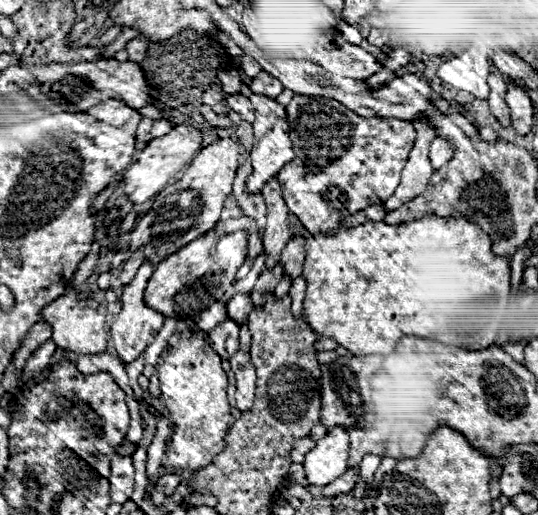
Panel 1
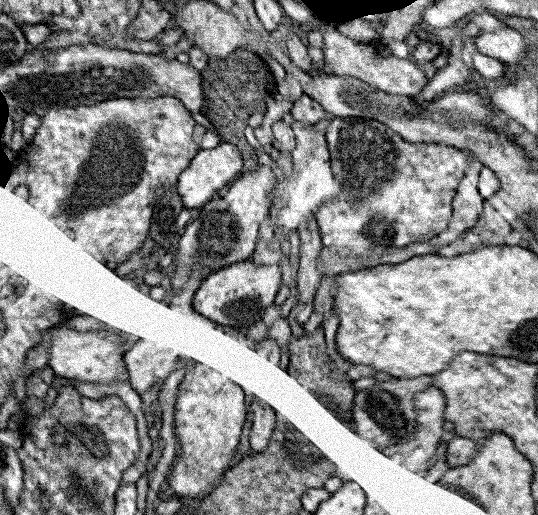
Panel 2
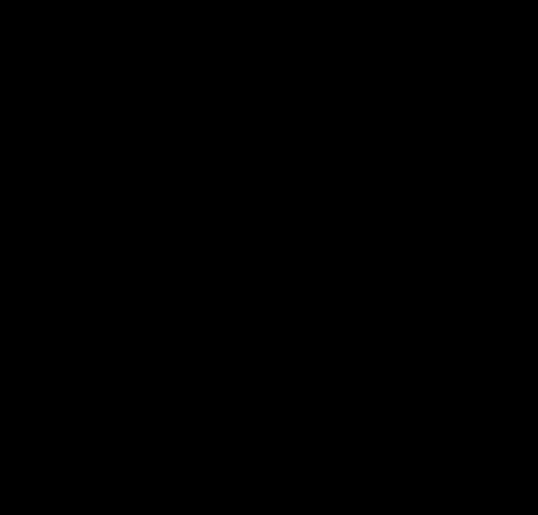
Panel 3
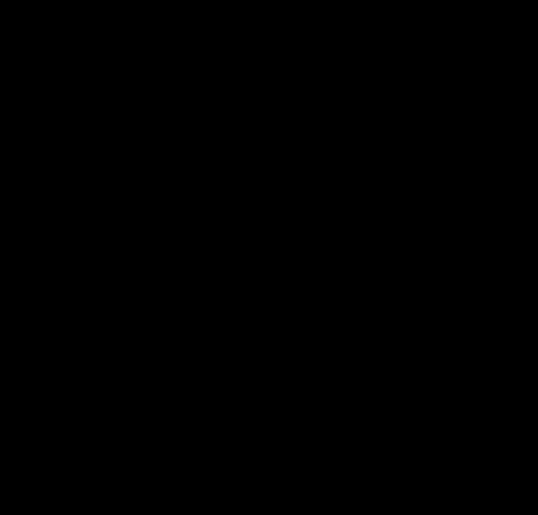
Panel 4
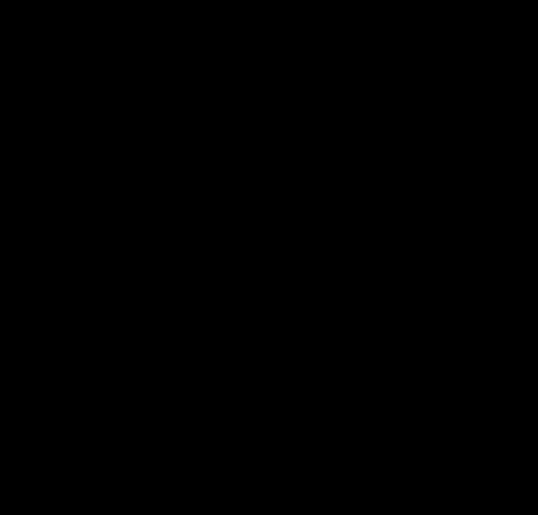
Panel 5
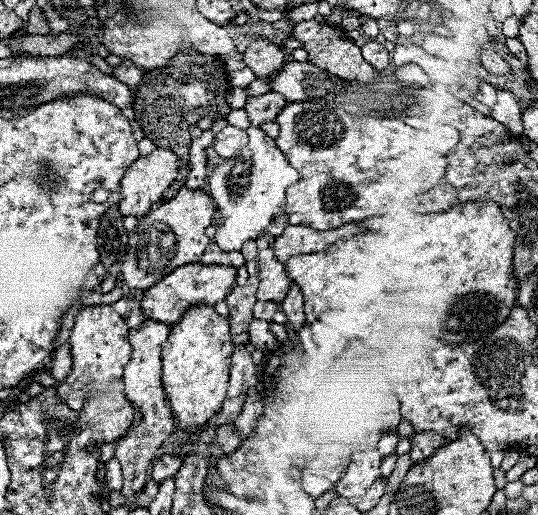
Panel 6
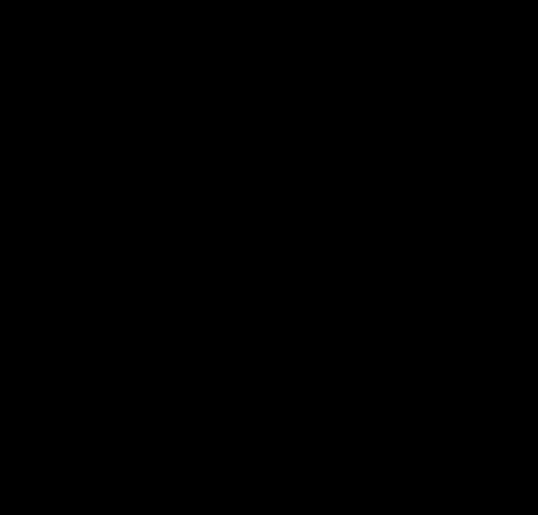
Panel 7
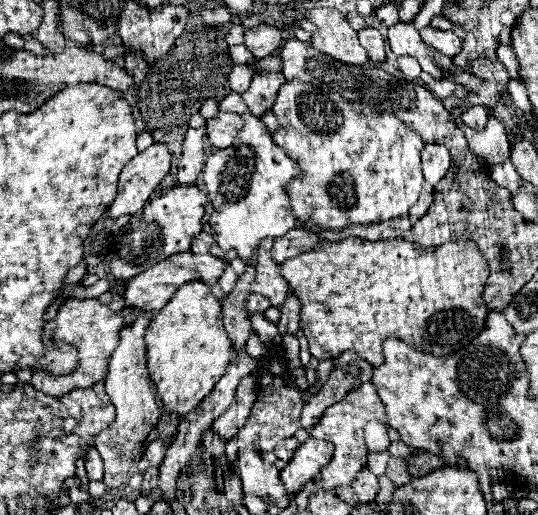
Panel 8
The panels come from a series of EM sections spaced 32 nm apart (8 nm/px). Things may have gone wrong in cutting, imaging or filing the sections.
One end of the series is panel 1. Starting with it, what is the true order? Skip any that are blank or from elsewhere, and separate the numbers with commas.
1, 2, 6, 8

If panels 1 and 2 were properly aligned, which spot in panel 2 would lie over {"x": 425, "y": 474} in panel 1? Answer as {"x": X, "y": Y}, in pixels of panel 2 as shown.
{"x": 469, "y": 478}

